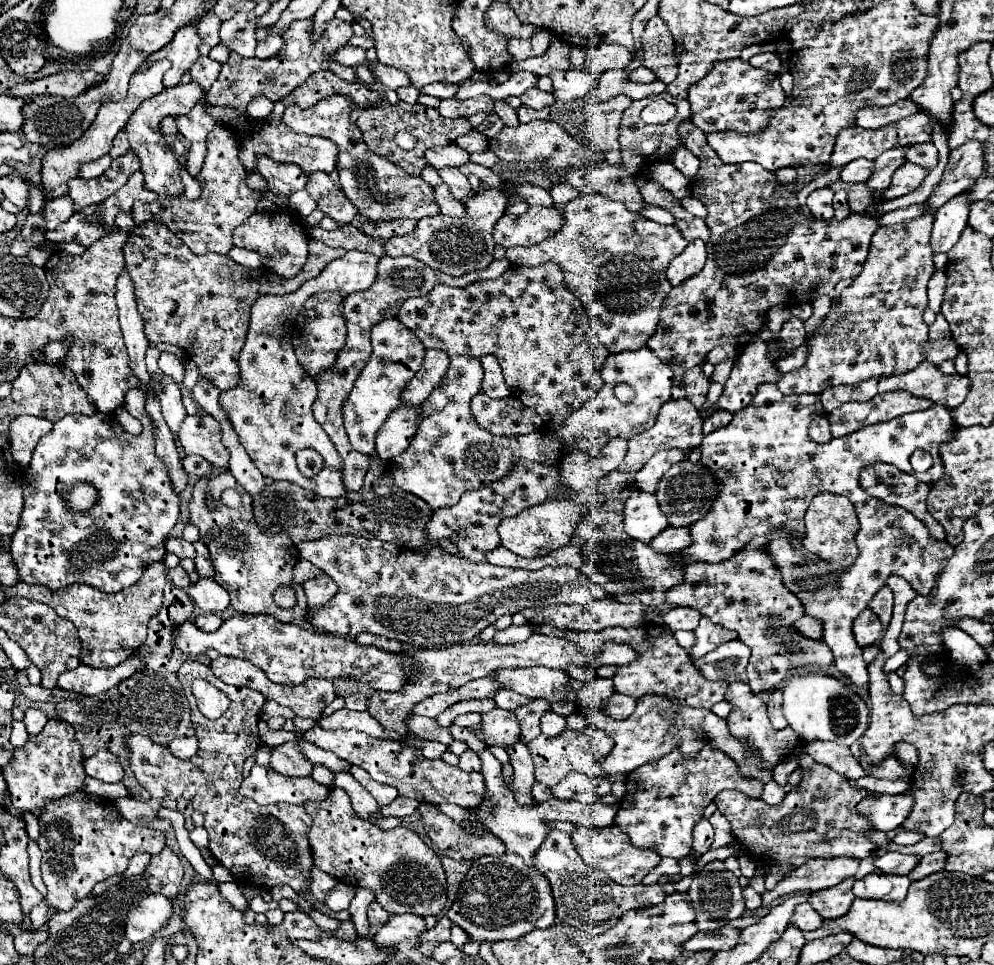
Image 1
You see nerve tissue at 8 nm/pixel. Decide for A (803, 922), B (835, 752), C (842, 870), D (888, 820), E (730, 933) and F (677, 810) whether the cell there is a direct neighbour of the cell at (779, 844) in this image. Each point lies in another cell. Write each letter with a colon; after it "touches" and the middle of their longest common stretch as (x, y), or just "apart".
A: apart
B: touches (828, 766)
C: touches (827, 858)
D: touches (863, 814)
E: apart
F: touches (736, 790)

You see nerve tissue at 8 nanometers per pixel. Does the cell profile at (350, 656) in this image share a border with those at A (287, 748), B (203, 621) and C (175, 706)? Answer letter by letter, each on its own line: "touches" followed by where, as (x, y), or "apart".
A: apart
B: touches (205, 630)
C: touches (173, 640)

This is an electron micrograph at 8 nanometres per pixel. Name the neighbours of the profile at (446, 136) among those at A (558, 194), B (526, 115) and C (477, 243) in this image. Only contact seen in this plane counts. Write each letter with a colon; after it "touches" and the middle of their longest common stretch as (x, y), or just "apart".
A: apart
B: apart
C: apart

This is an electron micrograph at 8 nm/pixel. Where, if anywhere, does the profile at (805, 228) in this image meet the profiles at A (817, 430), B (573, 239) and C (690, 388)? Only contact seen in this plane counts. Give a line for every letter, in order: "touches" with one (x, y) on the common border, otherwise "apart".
A: apart
B: touches (659, 317)
C: touches (686, 368)

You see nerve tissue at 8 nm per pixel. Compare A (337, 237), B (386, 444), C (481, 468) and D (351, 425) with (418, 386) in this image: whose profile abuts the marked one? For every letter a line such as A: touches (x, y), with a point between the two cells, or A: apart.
A: apart
B: touches (409, 404)
C: touches (437, 384)
D: touches (412, 377)

